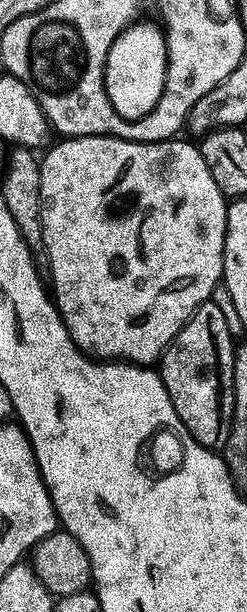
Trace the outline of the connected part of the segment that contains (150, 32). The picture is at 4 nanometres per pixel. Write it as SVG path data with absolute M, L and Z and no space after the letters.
M135 23L122 32L106 64L108 99L125 121L139 121L147 117L160 103L166 90L166 72L170 62L166 50L166 34L157 24L142 24Z

